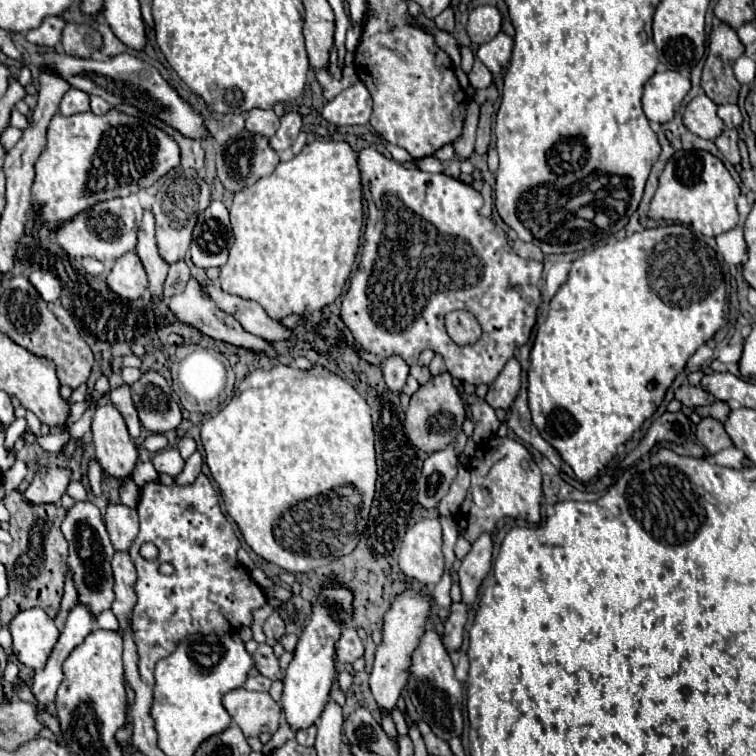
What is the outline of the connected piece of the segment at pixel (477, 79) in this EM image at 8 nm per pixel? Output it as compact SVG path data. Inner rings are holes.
M478 59L474 61L474 67L472 71L468 73L468 79L470 79L470 85L474 89L486 89L492 85L492 73L488 71L488 67L484 67L484 63L480 63Z

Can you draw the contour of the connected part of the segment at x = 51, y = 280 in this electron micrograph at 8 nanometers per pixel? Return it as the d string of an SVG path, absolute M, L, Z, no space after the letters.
M34 271L30 275L30 283L36 287L36 291L40 291L44 301L52 301L54 303L54 301L60 299L62 287L60 287L60 281L52 273L48 273L48 271Z

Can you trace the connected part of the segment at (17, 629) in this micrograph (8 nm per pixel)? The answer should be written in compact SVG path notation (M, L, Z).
M40 607L20 611L10 623L10 633L16 659L34 671L44 667L60 635L54 621Z

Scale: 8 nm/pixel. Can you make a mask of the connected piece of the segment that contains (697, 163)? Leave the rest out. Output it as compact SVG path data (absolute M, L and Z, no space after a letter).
M678 151L666 163L660 175L658 189L650 201L648 217L666 219L692 227L706 237L716 237L718 233L730 231L738 225L736 197L740 195L738 183L732 179L724 163L710 155L708 151Z

